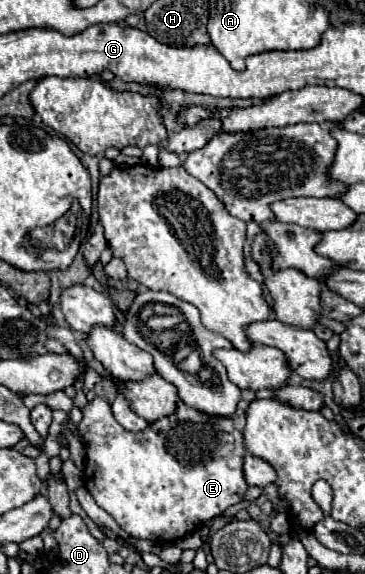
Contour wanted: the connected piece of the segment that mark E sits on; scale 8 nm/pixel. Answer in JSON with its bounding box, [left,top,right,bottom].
[76,397,248,543]

